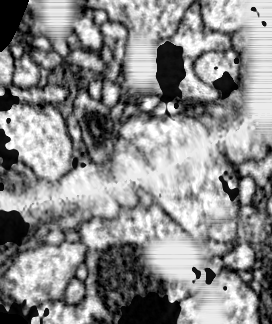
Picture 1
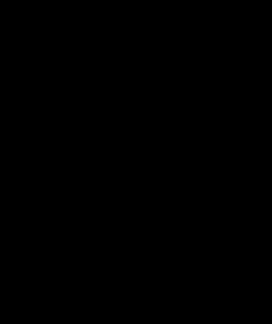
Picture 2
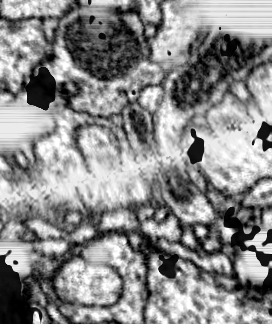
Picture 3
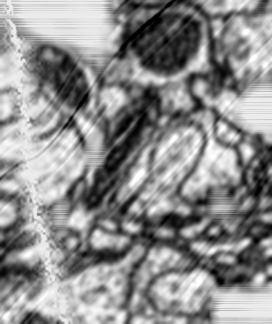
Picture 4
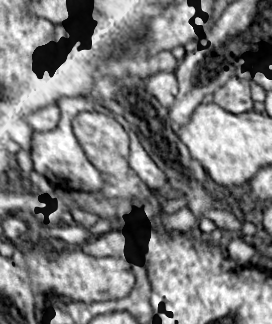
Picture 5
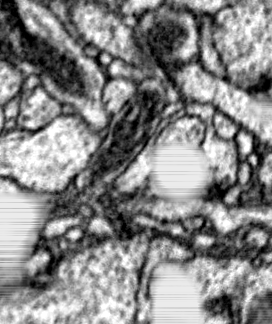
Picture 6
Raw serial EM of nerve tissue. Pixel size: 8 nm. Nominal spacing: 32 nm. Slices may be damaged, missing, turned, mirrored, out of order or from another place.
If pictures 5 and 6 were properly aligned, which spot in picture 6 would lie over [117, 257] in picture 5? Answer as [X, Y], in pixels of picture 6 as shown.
[163, 263]

